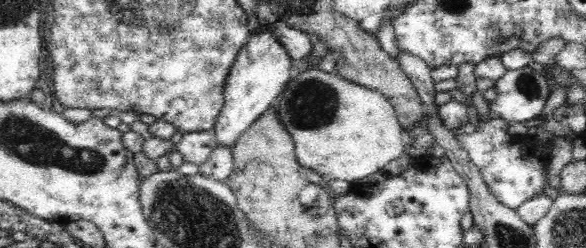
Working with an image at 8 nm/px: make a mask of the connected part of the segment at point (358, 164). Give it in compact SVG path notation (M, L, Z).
M308 69L296 79L290 79L272 103L278 122L288 129L293 140L293 153L302 167L314 169L316 173L329 182L332 179L343 179L354 185L363 177L380 171L390 161L404 154L406 132L402 130L393 106L382 93L351 83L335 72L324 73L319 69Z

